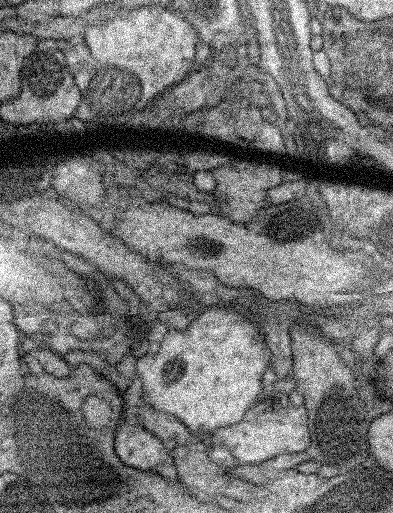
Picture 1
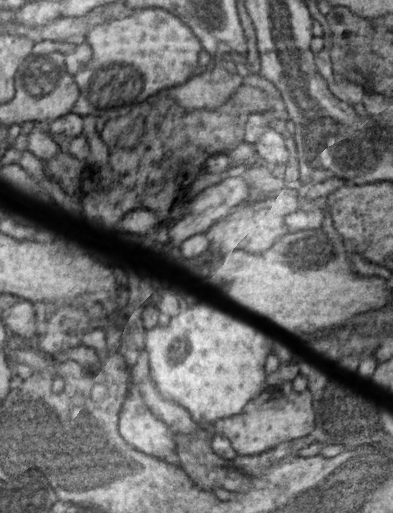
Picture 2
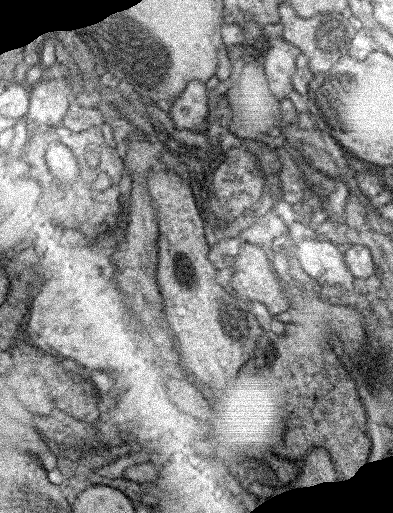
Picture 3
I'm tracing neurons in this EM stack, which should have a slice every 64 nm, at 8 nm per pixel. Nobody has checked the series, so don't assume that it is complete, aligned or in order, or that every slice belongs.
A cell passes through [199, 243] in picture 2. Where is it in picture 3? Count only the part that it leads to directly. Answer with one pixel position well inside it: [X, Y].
[229, 247]

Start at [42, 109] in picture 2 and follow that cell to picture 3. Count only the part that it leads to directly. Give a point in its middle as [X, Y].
[323, 40]

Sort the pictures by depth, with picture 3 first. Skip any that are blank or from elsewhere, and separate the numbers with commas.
3, 1, 2

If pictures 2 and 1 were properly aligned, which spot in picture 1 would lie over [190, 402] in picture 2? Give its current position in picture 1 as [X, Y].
[187, 417]

